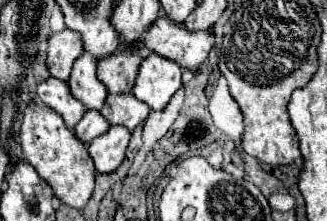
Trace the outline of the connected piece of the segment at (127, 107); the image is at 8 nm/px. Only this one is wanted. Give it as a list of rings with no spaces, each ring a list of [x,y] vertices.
[[[130,93],[128,95],[108,95],[100,113],[112,125],[126,125],[130,131],[134,131],[134,127],[140,125],[148,117],[150,107],[134,99]]]

